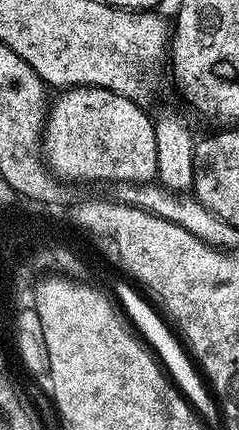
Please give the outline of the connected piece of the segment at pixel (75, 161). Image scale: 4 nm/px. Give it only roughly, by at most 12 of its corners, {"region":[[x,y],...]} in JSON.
{"region":[[68,88],[48,114],[63,177],[149,184],[156,130],[138,100]]}

